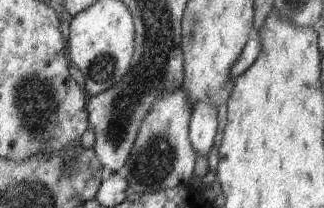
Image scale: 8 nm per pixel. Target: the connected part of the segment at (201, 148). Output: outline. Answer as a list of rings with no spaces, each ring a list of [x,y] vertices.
[[[196,103],[191,114],[189,141],[193,151],[205,158],[214,146],[218,112],[207,104]]]

